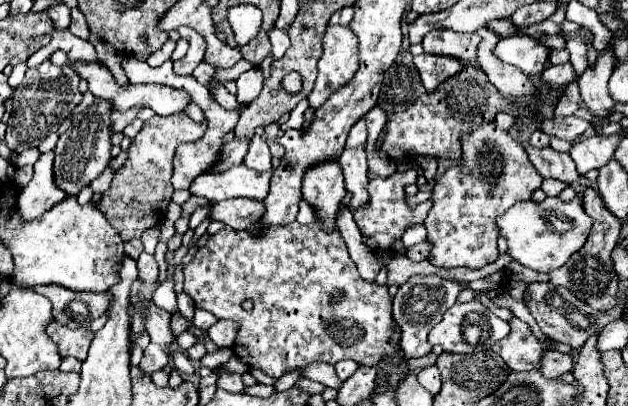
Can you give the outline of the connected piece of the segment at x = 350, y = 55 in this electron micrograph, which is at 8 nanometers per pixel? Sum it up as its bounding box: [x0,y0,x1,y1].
[309,25,359,107]

